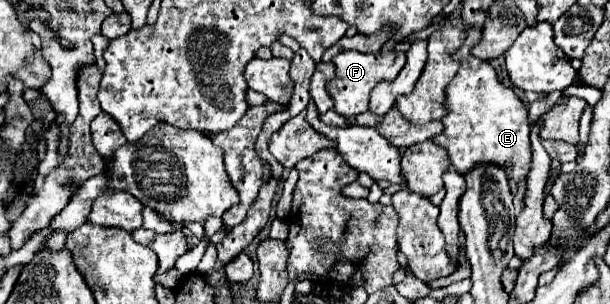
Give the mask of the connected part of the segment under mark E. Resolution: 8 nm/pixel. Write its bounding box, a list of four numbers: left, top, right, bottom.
[433,30,531,182]

